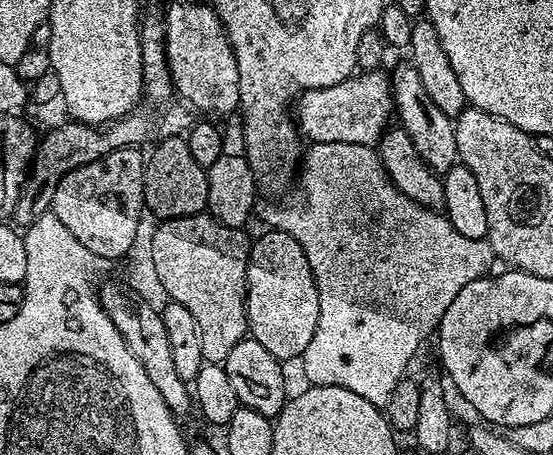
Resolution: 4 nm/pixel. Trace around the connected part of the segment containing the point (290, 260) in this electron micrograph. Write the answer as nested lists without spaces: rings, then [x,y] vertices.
[[[268,228],[267,233],[263,233],[259,238],[251,241],[251,253],[247,256],[247,328],[249,336],[254,341],[261,343],[261,347],[265,347],[265,351],[269,351],[269,355],[273,355],[279,361],[290,363],[291,360],[302,358],[305,347],[309,347],[309,342],[313,340],[313,331],[317,331],[317,319],[319,318],[319,296],[317,295],[317,283],[313,279],[313,271],[309,267],[309,259],[305,259],[305,251],[301,247],[301,243],[297,239],[293,239],[293,235],[289,235],[280,229]]]

